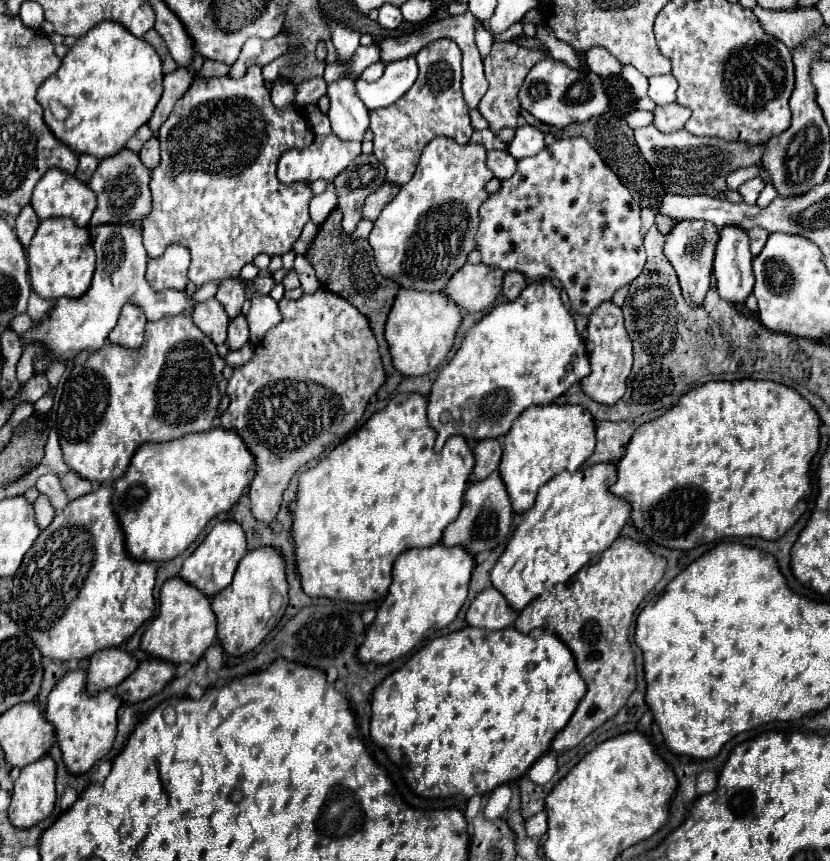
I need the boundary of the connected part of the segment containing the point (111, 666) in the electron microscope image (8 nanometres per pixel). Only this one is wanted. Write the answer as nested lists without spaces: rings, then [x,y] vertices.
[[[107,648],[95,652],[87,668],[85,688],[89,696],[95,696],[101,690],[117,688],[133,672],[133,668],[137,668],[137,664],[139,662],[121,648]]]

